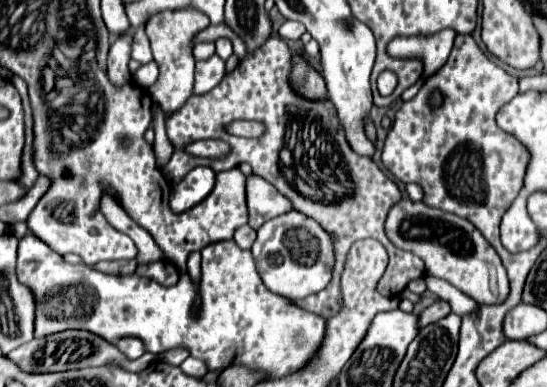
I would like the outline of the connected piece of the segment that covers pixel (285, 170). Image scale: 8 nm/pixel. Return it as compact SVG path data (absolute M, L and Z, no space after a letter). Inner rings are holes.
M273 36L269 42L265 42L263 50L257 54L247 54L237 70L227 74L211 92L189 98L189 102L183 106L185 110L181 108L165 120L167 138L173 144L173 156L163 168L163 174L175 186L195 166L205 164L215 172L221 172L247 162L255 174L277 186L277 190L281 190L281 194L293 202L295 210L317 220L335 242L333 282L319 294L297 300L295 304L301 304L305 310L321 314L323 318L331 318L343 306L339 278L353 242L375 238L389 252L387 272L377 286L377 290L387 298L401 294L411 280L423 278L425 266L421 258L393 246L385 234L385 218L389 210L403 198L399 186L387 178L371 158L365 158L351 148L333 102L307 100L291 86L291 70L293 52L283 38ZM235 120L261 122L265 126L263 138L223 138L223 126L229 126ZM287 126L289 138L285 138ZM207 138L229 142L229 152L223 158L199 158L185 150L185 146L191 142ZM283 148L285 156L281 156Z

